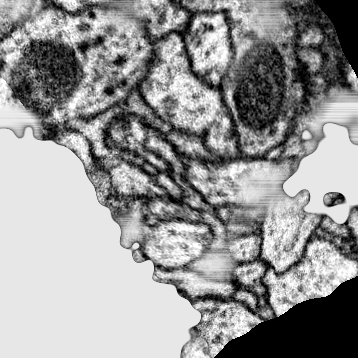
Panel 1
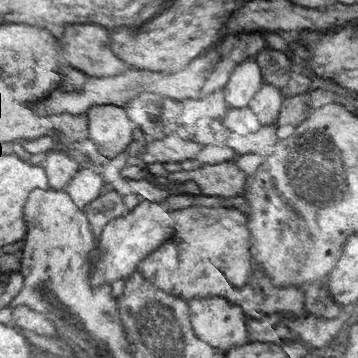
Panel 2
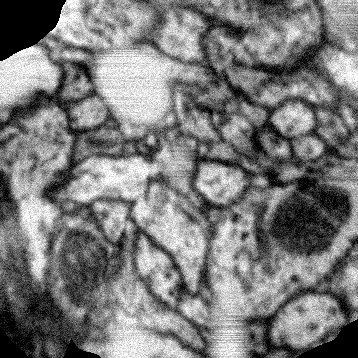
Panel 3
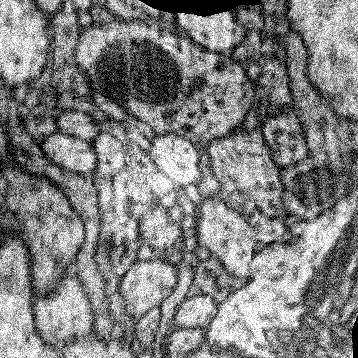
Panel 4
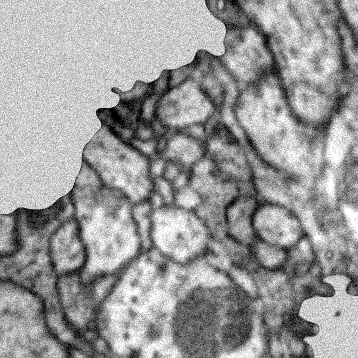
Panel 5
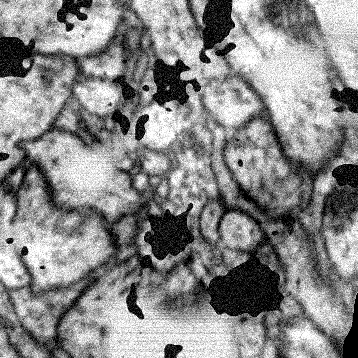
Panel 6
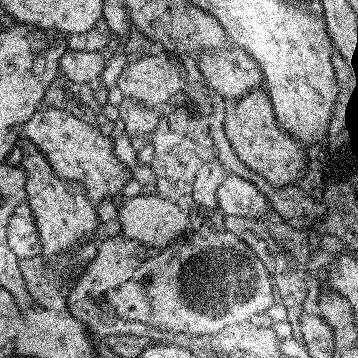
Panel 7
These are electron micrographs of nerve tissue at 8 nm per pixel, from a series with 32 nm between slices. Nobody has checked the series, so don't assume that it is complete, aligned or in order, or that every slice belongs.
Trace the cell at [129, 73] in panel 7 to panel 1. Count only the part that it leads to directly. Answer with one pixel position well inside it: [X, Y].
[182, 241]

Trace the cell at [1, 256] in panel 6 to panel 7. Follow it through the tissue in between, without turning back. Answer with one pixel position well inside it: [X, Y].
[24, 240]

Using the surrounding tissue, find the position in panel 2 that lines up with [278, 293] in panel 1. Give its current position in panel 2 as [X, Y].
[18, 174]

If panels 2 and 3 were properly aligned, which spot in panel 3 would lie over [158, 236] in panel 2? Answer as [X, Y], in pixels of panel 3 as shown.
[126, 191]

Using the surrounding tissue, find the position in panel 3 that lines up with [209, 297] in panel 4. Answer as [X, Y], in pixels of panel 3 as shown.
[90, 131]

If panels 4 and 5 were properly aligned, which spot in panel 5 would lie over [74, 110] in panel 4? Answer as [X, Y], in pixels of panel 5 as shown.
[268, 271]

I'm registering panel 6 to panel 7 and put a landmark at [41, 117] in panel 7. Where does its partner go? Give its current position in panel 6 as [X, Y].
[53, 138]

